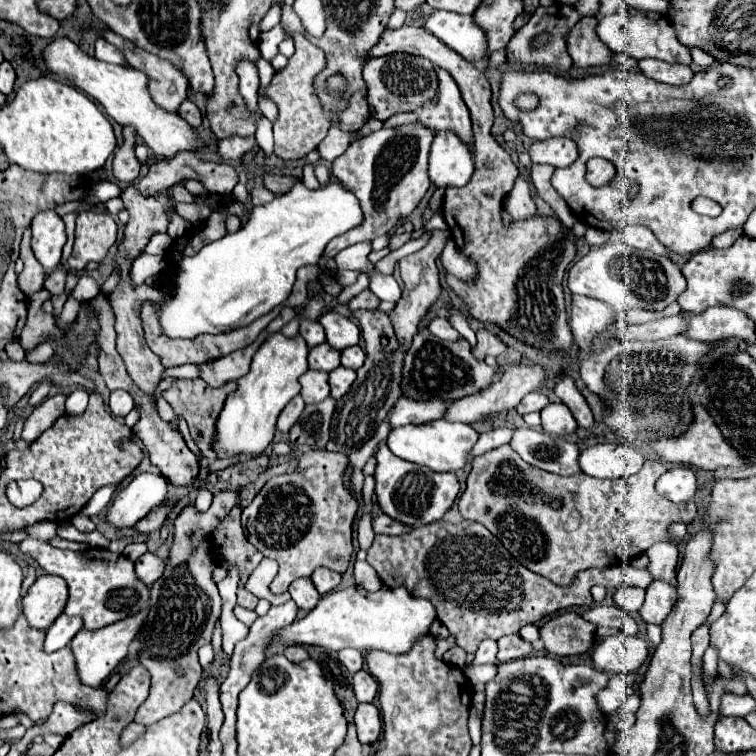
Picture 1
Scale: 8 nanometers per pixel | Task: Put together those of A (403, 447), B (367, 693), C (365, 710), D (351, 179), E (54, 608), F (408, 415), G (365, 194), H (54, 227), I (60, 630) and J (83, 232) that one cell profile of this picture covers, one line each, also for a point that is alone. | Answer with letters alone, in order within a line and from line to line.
A
B
C
D G
E
F
H
I
J

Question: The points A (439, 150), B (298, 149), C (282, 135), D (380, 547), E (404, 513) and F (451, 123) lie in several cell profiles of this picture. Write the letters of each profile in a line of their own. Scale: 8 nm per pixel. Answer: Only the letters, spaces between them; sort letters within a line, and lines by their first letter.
A
B C
D
E
F

